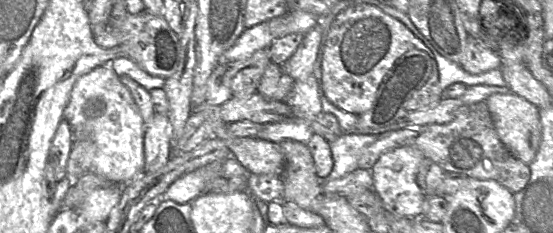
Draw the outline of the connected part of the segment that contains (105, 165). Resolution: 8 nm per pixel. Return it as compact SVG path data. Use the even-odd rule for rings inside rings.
M109 65L98 66L76 80L63 111L63 119L73 131L67 162L70 178L94 174L109 182L126 185L144 173L146 124L131 93Z

